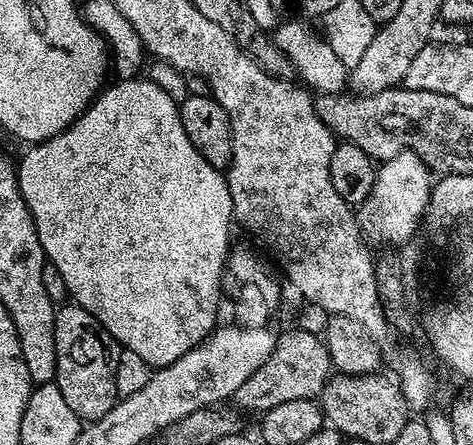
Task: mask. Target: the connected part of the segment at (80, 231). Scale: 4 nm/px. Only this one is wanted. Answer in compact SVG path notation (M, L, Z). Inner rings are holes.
M137 76L130 79L118 80L115 81L115 86L107 85L105 89L99 93L98 97L90 103L89 109L87 109L77 121L73 122L67 130L48 139L47 142L31 145L29 149L27 149L30 151L23 156L22 163L20 161L17 163L16 169L18 171L18 187L24 196L24 200L28 204L30 215L36 219L40 244L46 253L46 261L49 265L60 268L60 276L64 276L67 295L69 295L77 305L84 307L87 314L93 316L94 321L100 323L102 329L110 333L111 339L113 339L121 349L136 352L136 356L142 357L143 360L148 360L148 364L151 368L157 368L159 366L168 366L180 360L184 355L190 353L191 350L197 348L200 343L206 341L206 338L209 337L215 329L216 323L219 321L219 319L217 320L218 301L223 301L224 298L222 274L226 267L227 254L229 254L232 249L230 226L232 227L232 223L234 222L234 205L232 204L232 196L228 192L225 173L221 170L217 170L212 164L208 164L208 160L204 160L204 156L200 156L200 152L196 152L196 144L192 144L192 140L188 140L188 132L184 132L184 124L180 124L179 103L176 101L176 98L174 102L173 96L170 95L160 83L149 82L149 80L144 77L145 76Z

